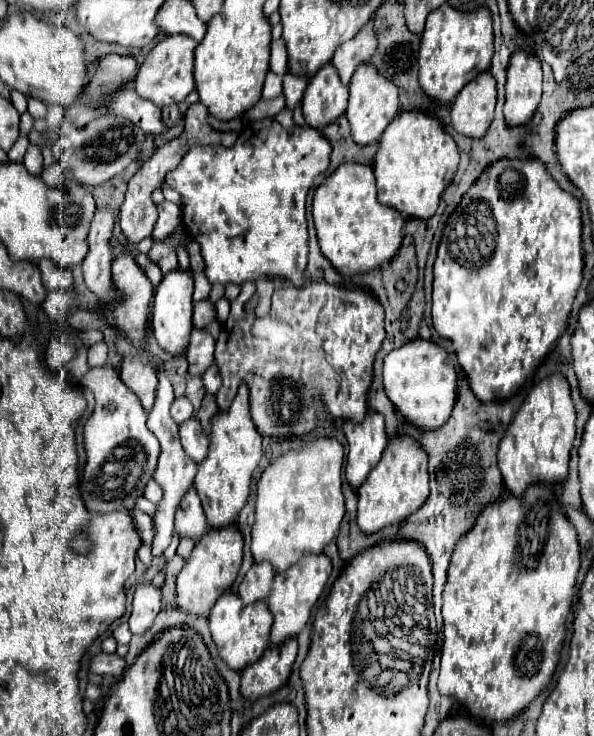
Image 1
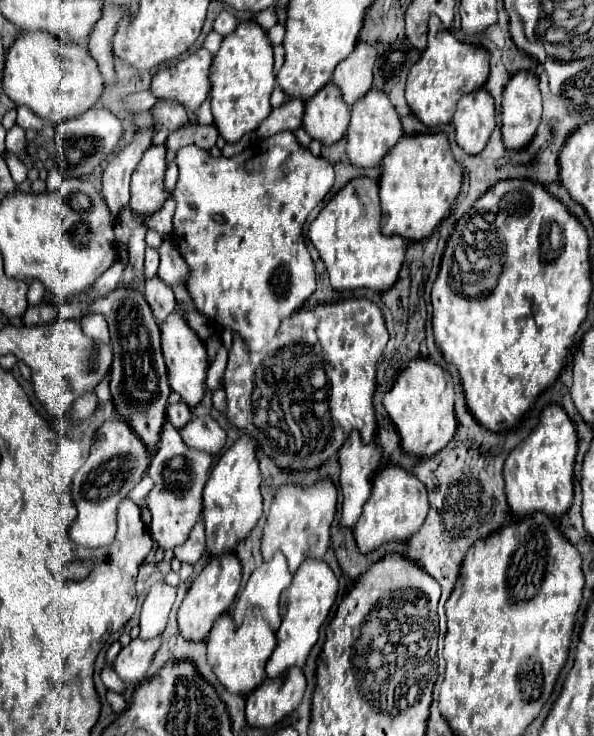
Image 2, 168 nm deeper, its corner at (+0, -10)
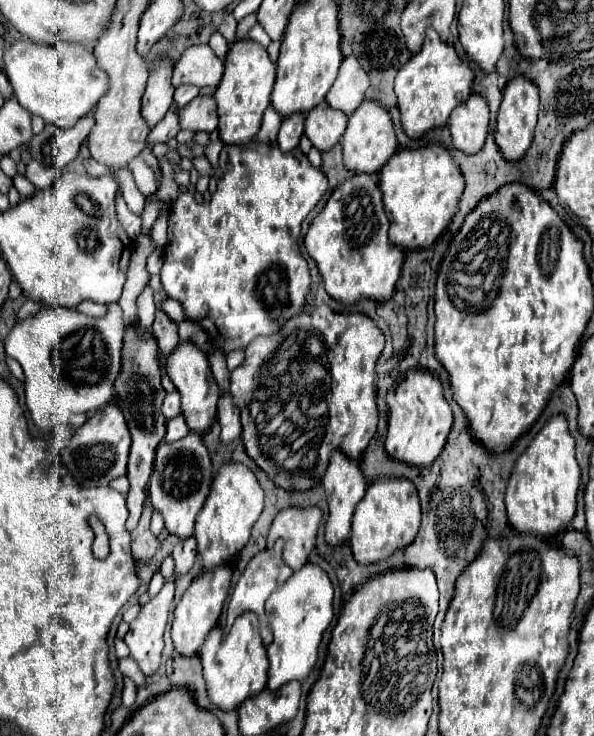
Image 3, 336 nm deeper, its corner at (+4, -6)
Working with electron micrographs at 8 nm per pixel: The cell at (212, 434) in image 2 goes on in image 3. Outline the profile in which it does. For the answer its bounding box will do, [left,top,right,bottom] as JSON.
[165,414,189,442]

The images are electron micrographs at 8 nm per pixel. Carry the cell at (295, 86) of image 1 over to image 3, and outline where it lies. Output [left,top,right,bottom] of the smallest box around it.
[277,114,305,152]

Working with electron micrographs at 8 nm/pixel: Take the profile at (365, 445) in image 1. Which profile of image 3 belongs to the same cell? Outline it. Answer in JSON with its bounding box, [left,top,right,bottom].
[323,450,367,546]

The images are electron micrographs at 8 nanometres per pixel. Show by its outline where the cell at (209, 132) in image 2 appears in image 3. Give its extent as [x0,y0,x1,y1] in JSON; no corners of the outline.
[181,96,217,132]

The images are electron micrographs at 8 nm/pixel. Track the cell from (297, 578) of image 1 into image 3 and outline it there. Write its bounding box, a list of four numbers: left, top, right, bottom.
[265,564,333,692]

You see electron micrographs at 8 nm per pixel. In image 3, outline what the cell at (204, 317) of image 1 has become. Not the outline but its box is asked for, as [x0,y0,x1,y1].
[161,298,185,324]

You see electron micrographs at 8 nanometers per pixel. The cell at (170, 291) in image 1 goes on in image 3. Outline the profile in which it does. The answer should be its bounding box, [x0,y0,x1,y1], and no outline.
[167,342,221,436]

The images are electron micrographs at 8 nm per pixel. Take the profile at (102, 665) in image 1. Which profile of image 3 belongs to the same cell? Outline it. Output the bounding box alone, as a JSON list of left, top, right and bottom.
[125,578,175,676]

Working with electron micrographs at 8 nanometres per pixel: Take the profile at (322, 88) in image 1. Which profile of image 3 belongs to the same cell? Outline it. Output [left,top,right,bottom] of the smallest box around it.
[305,102,347,152]

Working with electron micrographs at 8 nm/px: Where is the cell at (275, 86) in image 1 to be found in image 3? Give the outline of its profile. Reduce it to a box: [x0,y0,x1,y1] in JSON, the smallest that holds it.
[257,106,281,144]

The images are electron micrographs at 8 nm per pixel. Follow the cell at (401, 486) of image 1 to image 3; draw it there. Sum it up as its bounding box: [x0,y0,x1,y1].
[351,480,421,564]

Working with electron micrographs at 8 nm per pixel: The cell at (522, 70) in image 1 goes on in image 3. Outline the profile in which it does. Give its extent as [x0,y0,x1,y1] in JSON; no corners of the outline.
[495,76,539,162]

